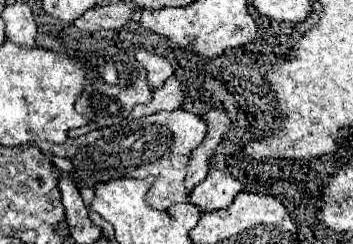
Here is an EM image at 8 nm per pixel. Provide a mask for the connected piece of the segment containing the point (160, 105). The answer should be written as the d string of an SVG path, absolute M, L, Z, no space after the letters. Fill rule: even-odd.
M170 77L160 89L154 89L152 101L146 105L136 105L132 111L132 119L140 119L144 115L152 115L158 111L174 111L182 103L182 87L176 77Z

